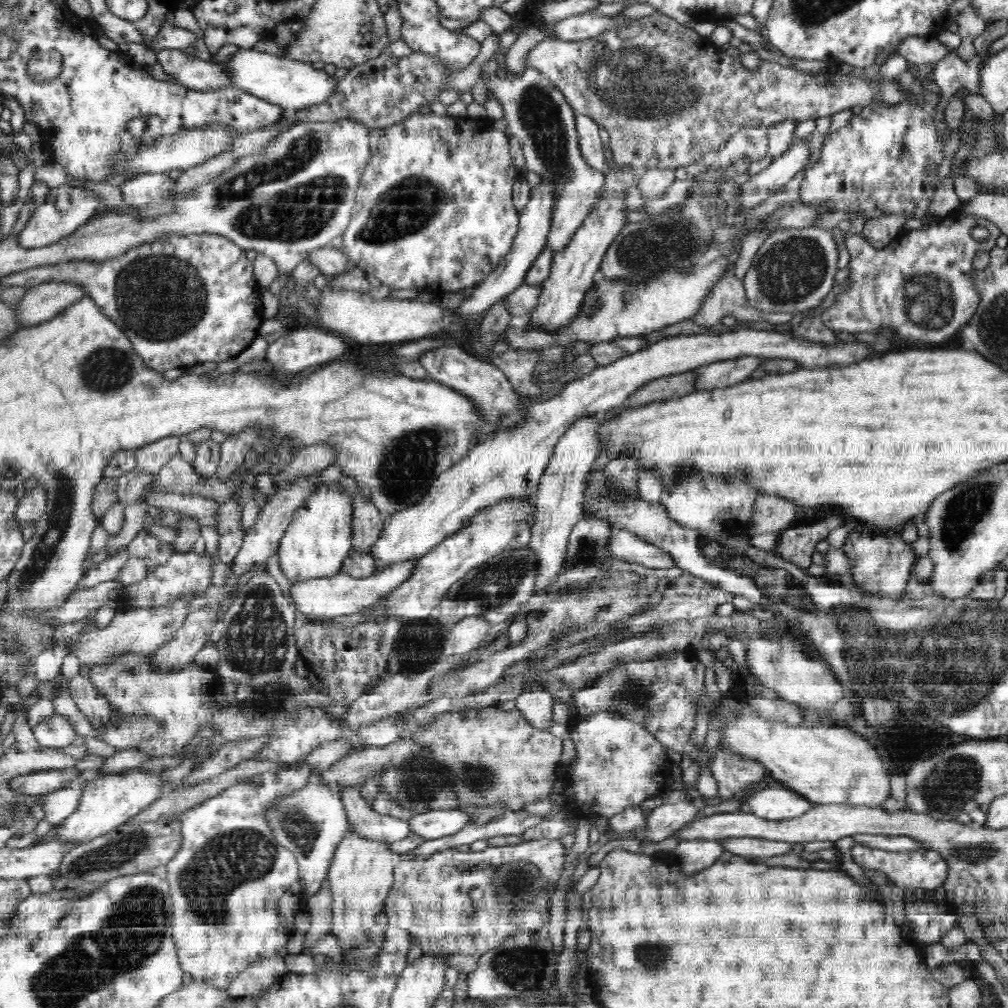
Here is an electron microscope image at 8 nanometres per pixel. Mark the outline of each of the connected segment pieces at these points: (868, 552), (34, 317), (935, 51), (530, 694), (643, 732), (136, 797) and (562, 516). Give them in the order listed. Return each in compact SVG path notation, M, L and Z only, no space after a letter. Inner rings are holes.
M852 532L842 546L842 553L851 560L851 572L858 587L865 589L868 594L880 598L899 599L906 588L914 583L913 567L919 556L915 554L910 544L904 540L892 540L892 536L870 536Z
M50 281L30 287L24 298L17 302L16 323L26 329L36 327L84 297L84 289L76 283Z
M910 36L902 40L896 48L897 54L901 54L913 67L919 67L921 64L936 65L942 60L951 48L938 41L934 36Z
M541 682L526 684L524 692L516 698L516 706L526 720L534 727L547 730L552 726L552 705L554 698L547 693Z
M594 712L590 718L580 720L572 732L576 746L574 774L572 774L572 800L566 800L566 812L576 820L610 818L626 807L640 805L644 800L660 795L665 787L660 764L666 762L667 748L658 741L645 724L628 719L622 712Z
M130 769L119 774L100 775L86 782L76 810L56 825L56 839L82 844L128 822L162 794L164 777L161 773L148 774L139 769Z
M582 416L572 422L558 440L552 458L539 480L539 487L533 498L534 522L531 526L529 547L538 559L536 570L536 593L544 590L565 572L570 534L574 525L584 518L584 494L586 494L586 476L597 457L597 416Z

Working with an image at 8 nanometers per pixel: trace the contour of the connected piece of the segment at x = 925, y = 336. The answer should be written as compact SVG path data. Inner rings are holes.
M959 210L948 214L937 224L903 232L899 238L890 242L890 246L880 250L874 248L861 234L846 232L844 252L848 252L849 255L846 262L850 268L849 285L836 296L834 303L820 314L821 321L826 328L833 331L853 334L870 332L875 336L880 327L892 327L894 329L892 345L895 341L908 341L936 346L954 339L977 309L978 292L971 280L974 257L978 251L990 252L1000 235L1001 230L990 220L959 214ZM975 226L984 226L989 232L988 238L975 240L970 233L970 228Z

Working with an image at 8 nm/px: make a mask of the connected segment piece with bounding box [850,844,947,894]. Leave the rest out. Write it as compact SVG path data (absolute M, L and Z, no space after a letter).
M854 844L850 850L854 862L862 870L882 870L888 876L888 880L903 890L904 894L908 889L928 889L934 891L937 886L942 886L946 880L947 864L939 852L932 849L914 849L908 852L885 851L871 849L861 844Z

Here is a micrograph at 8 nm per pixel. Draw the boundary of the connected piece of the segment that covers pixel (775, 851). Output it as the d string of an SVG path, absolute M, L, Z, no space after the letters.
M751 837L724 838L718 841L726 851L747 858L769 858L780 854L790 854L790 852L792 852L790 844L783 843L782 841L771 841Z

